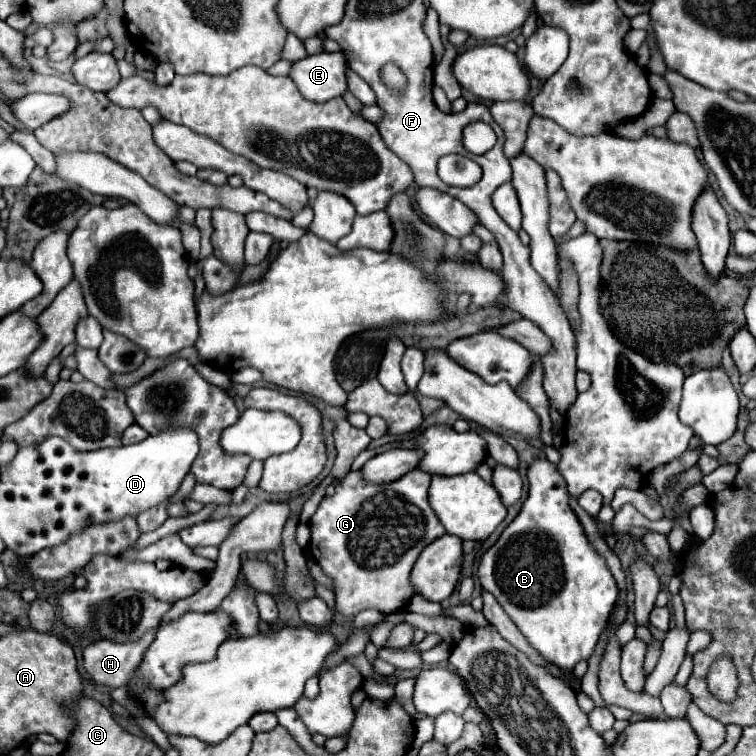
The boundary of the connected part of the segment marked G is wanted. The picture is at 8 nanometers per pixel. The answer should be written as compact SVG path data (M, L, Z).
M419 469L403 475L391 483L369 483L363 481L361 471L349 471L347 477L337 485L331 497L325 497L309 521L311 541L309 551L321 571L333 579L335 611L345 617L355 617L363 609L377 609L385 615L401 611L407 607L409 599L415 595L415 587L409 573L421 555L421 551L437 537L445 533L445 527L437 521L437 515L429 509L429 481L431 475Z

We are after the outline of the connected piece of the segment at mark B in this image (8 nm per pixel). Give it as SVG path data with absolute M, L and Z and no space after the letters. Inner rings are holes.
M537 459L527 477L529 497L521 513L481 557L477 575L483 589L495 595L533 649L549 663L571 671L579 661L593 655L619 589L571 511L565 479L557 473L557 467L547 459Z

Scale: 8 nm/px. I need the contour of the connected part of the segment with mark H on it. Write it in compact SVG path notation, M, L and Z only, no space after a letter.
M149 631L143 641L135 643L113 643L107 639L95 641L83 651L83 667L91 675L91 679L99 685L117 689L125 687L133 677L137 665L141 663L141 655L147 651L155 637L155 631Z

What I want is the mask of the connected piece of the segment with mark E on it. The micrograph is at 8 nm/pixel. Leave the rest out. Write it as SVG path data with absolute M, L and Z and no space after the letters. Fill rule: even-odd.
M323 51L291 63L289 77L293 79L293 83L307 101L323 103L347 91L345 69L347 59L341 51L339 53Z

